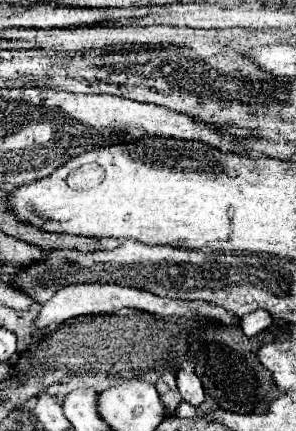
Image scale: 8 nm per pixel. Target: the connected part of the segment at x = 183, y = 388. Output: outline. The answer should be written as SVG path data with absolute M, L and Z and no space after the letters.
M177 370L177 388L185 402L191 406L201 406L205 402L205 390L201 380L195 374L187 374L185 370Z

